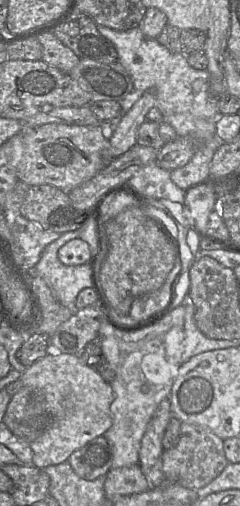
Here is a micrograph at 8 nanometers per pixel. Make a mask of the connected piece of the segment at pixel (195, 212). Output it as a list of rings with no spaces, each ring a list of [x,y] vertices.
[[[199,185],[185,191],[183,206],[187,206],[194,219],[194,227],[198,231],[206,231],[209,216],[217,203],[217,190],[212,186]]]

